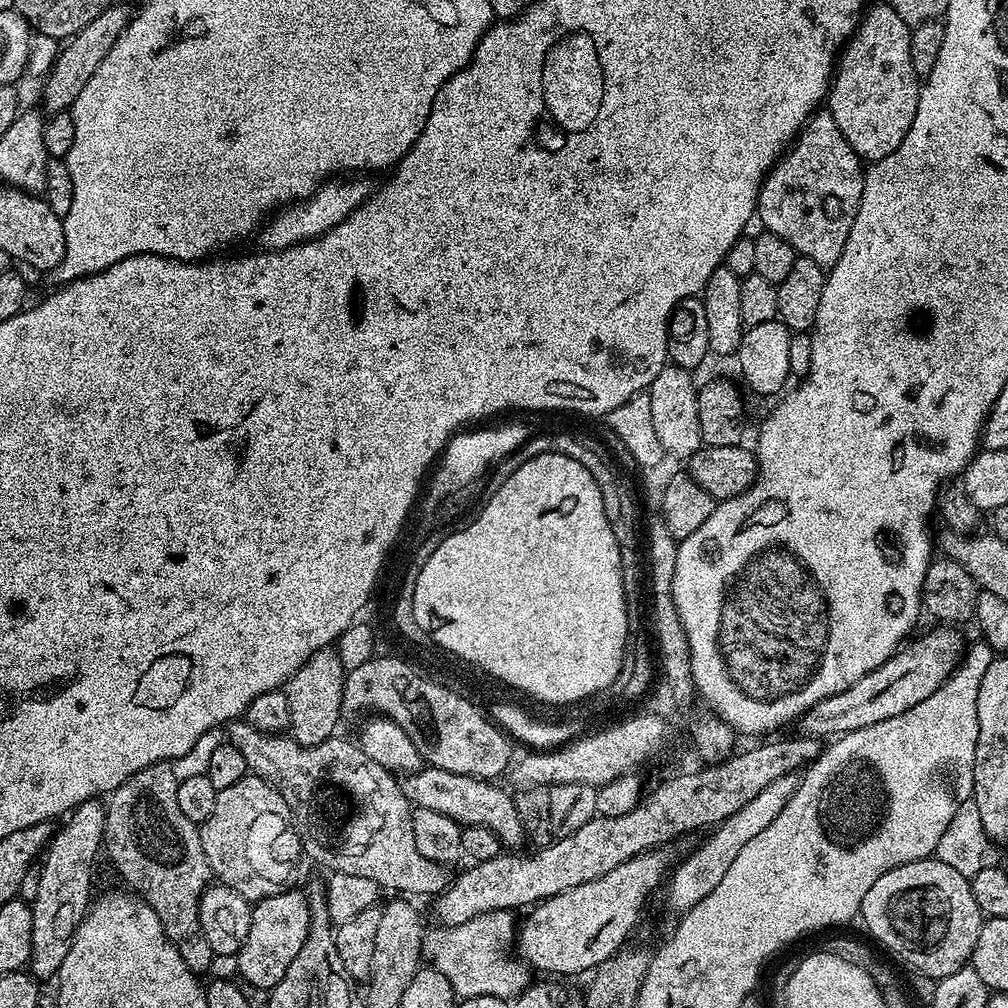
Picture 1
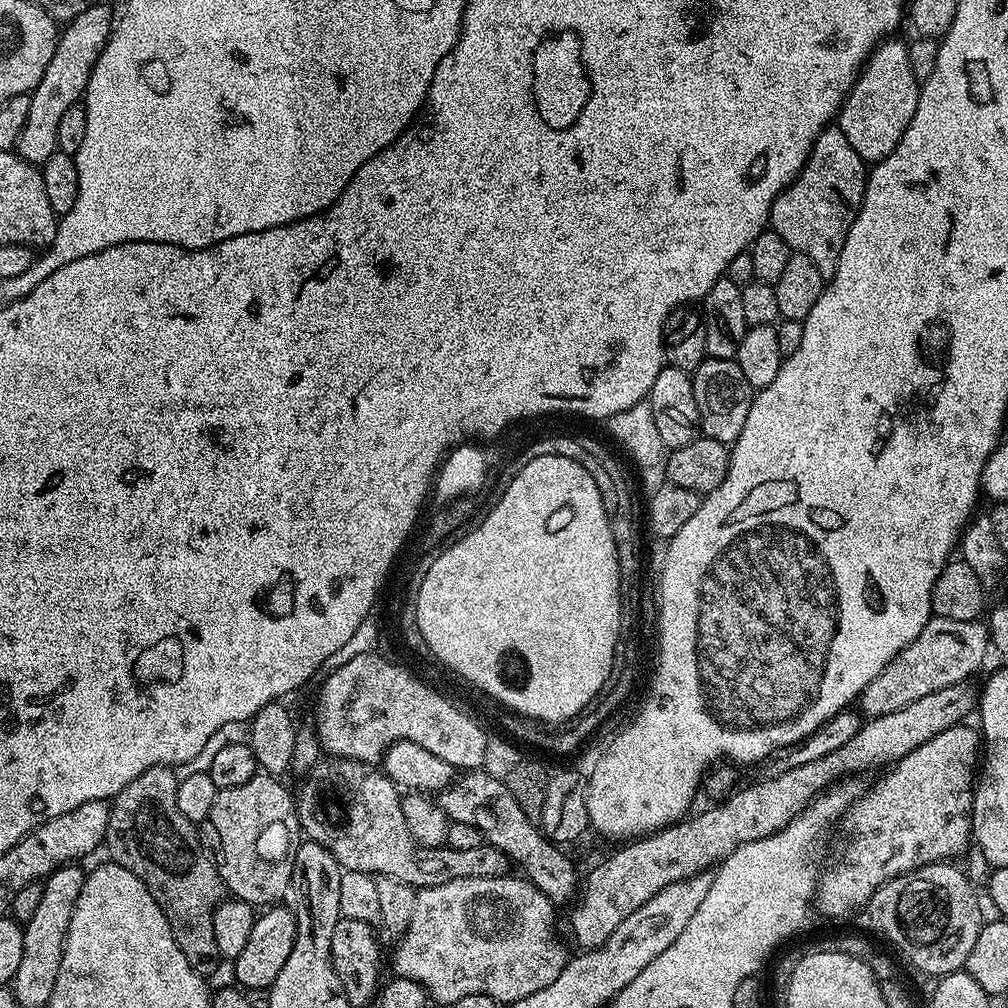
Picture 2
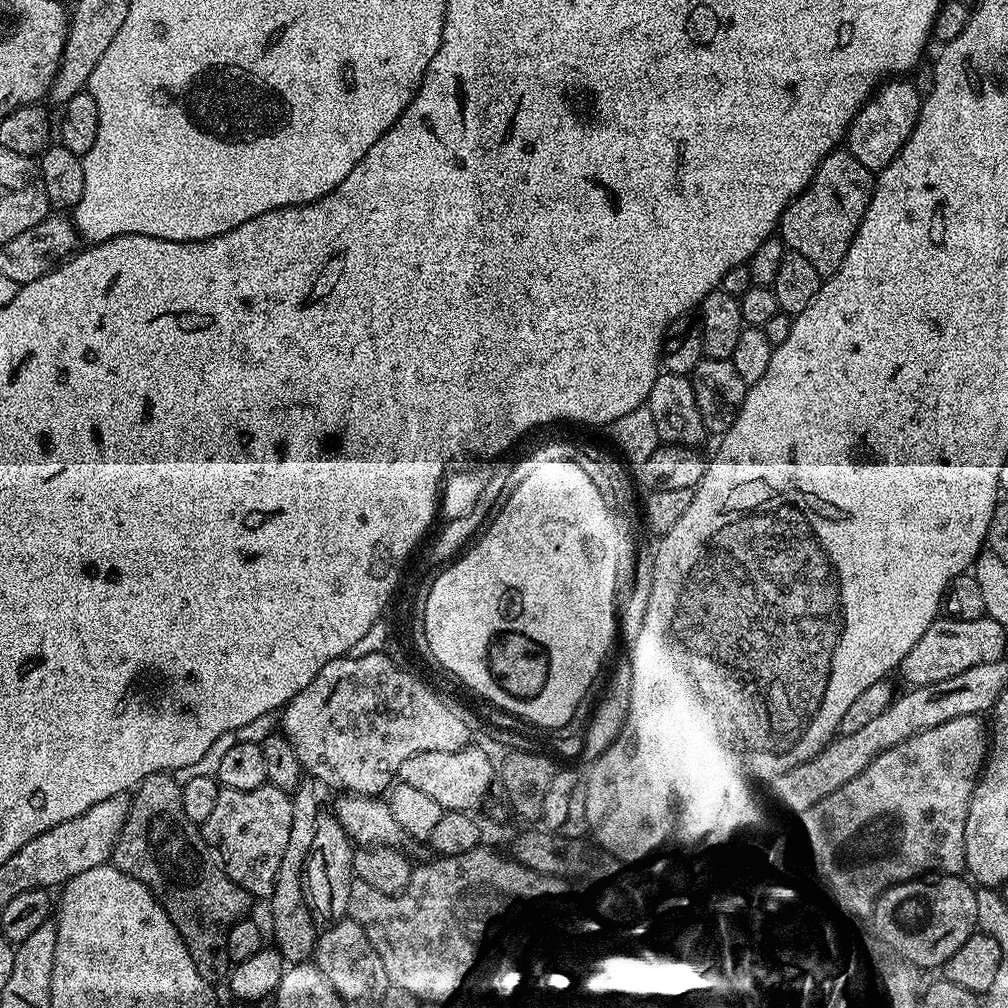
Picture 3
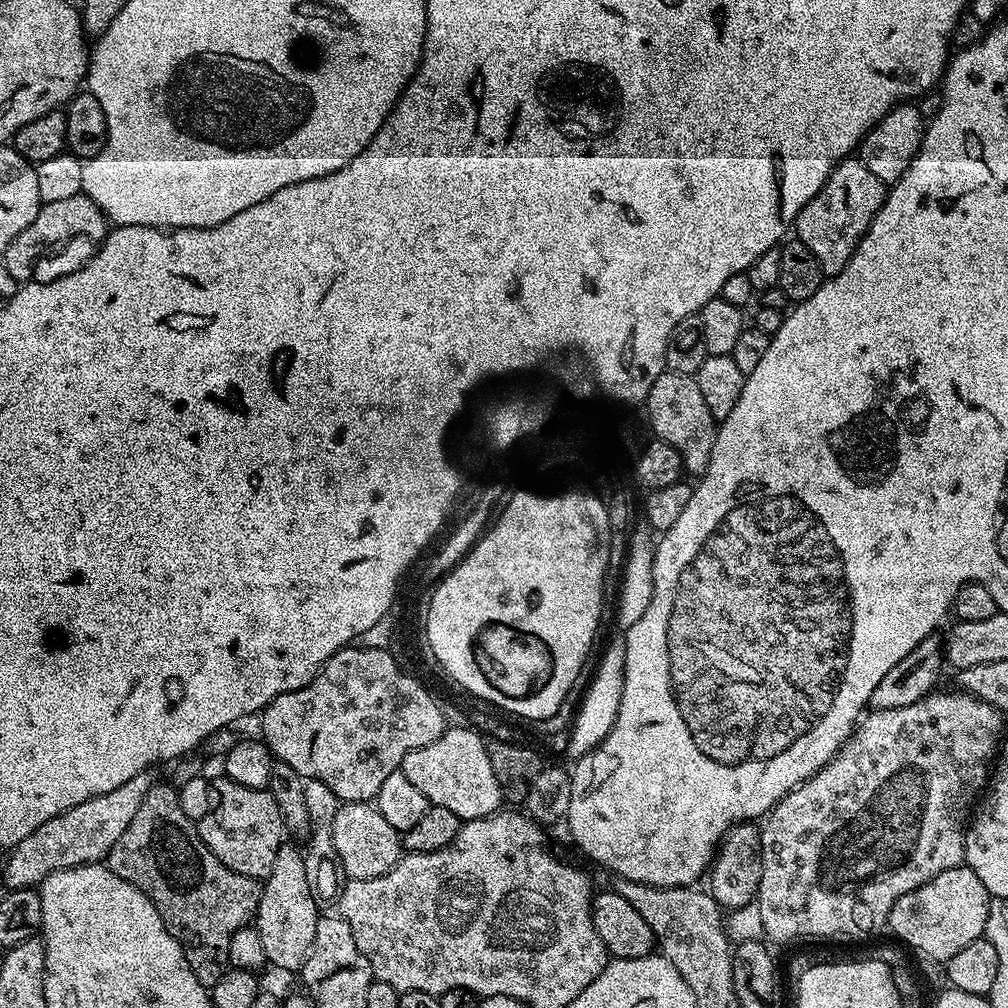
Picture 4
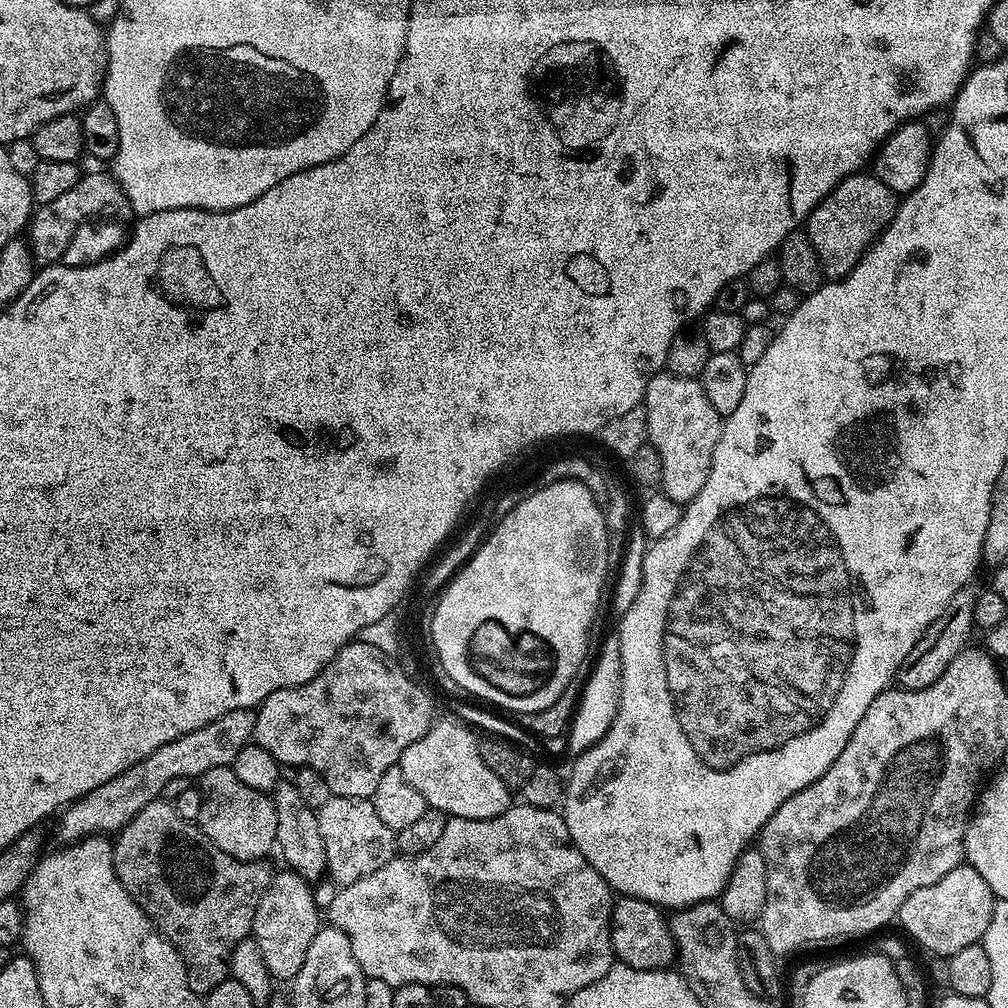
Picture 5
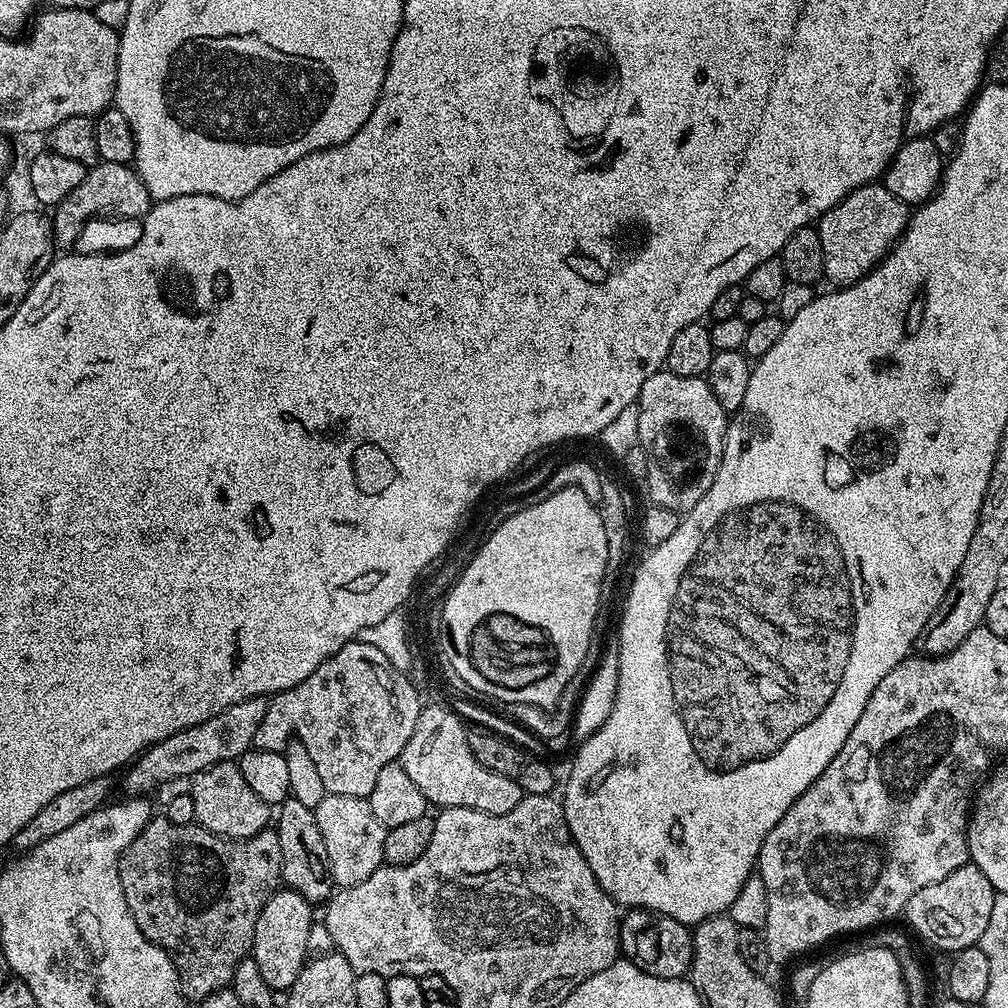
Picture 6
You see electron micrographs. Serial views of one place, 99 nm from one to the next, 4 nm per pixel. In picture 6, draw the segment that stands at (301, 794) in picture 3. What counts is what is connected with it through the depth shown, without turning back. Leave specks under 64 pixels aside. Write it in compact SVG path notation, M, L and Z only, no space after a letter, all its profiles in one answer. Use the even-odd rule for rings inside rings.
M284 886L269 898L258 914L258 926L254 926L250 959L258 962L262 979L273 992L292 988L298 974L302 974L310 959L308 943L312 940L312 912L313 905L309 904L306 898L302 898L302 894Z

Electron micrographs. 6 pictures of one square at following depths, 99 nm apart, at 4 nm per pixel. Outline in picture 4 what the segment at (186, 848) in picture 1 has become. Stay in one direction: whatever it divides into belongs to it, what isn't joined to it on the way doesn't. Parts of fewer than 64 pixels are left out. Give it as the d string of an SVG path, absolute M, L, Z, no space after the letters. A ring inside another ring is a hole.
M168 782L153 783L146 798L142 798L138 814L130 818L122 838L108 851L106 867L154 902L166 930L182 946L190 970L204 988L211 990L230 967L228 955L234 930L253 923L260 905L261 881L234 874L214 858L206 842L202 842L199 827L182 814L178 791Z

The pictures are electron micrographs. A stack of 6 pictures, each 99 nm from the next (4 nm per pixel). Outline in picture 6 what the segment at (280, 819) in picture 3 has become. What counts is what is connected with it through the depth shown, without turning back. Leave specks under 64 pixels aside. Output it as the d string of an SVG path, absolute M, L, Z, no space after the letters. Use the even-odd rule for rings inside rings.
M227 760L218 762L206 770L196 773L191 777L192 791L190 793L194 802L195 823L215 836L222 836L225 840L248 840L254 834L265 831L270 824L270 805L262 802L254 790L250 790L250 785L246 783L246 778L242 778L242 770L239 763Z

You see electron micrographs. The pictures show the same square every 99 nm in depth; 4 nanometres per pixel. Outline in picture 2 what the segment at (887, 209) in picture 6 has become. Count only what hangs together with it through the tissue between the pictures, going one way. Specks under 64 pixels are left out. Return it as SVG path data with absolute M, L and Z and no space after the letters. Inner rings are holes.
M839 126L824 128L800 173L772 203L771 231L777 232L793 252L806 254L818 266L818 274L830 278L838 266L842 246L846 246L846 234L850 234L850 226L854 226L854 218L860 212L867 184L866 161L854 154L846 134Z

